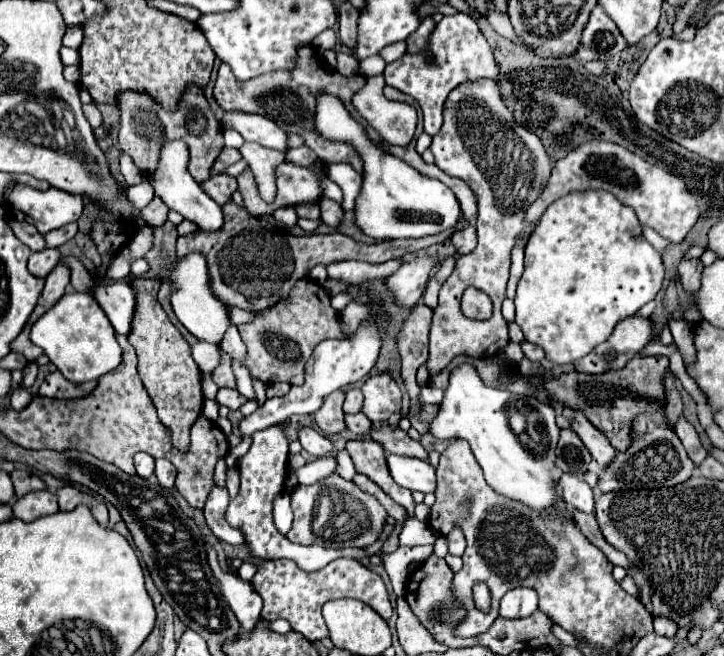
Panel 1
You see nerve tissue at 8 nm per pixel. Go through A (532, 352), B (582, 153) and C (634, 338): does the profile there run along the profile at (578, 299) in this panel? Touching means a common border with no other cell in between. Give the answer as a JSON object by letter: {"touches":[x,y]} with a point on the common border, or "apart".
{"A":{"touches":[537,345]},"B":{"touches":[595,189]},"C":{"touches":[603,341]}}

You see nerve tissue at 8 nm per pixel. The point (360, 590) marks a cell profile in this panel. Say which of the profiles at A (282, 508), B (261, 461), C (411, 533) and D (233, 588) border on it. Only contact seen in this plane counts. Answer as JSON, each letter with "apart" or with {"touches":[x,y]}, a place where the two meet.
{"A":"apart","B":{"touches":[312,570]},"C":"apart","D":{"touches":[260,597]}}

